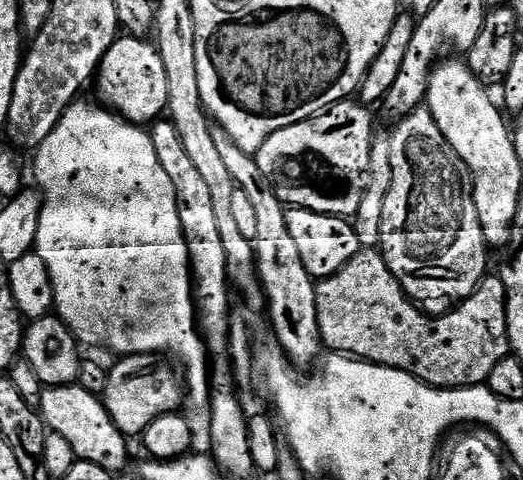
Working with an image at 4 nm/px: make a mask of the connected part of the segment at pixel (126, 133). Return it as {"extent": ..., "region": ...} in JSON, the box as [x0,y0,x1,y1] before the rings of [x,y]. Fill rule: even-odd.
{"extent":[35,99,211,407],"region":[[[85,99],[74,101],[69,106],[69,110],[59,119],[55,131],[51,131],[51,135],[47,135],[45,142],[35,151],[37,181],[41,184],[39,192],[43,198],[35,252],[38,257],[43,259],[43,263],[47,263],[47,271],[51,275],[56,316],[64,321],[66,327],[71,330],[82,346],[102,345],[103,348],[117,353],[116,355],[132,355],[134,353],[168,355],[183,370],[183,381],[187,386],[188,400],[190,402],[193,400],[201,407],[208,406],[211,392],[211,365],[207,360],[205,342],[199,332],[195,308],[195,290],[191,280],[187,243],[183,239],[183,231],[179,223],[179,207],[177,206],[175,187],[171,187],[171,179],[167,179],[163,167],[159,167],[159,158],[155,156],[155,147],[151,143],[148,132],[142,126],[126,121],[116,112],[110,111],[100,104],[97,105],[88,105]]]}

